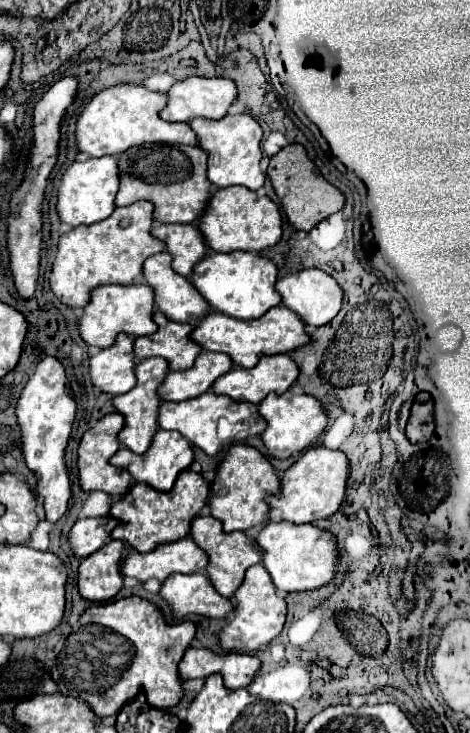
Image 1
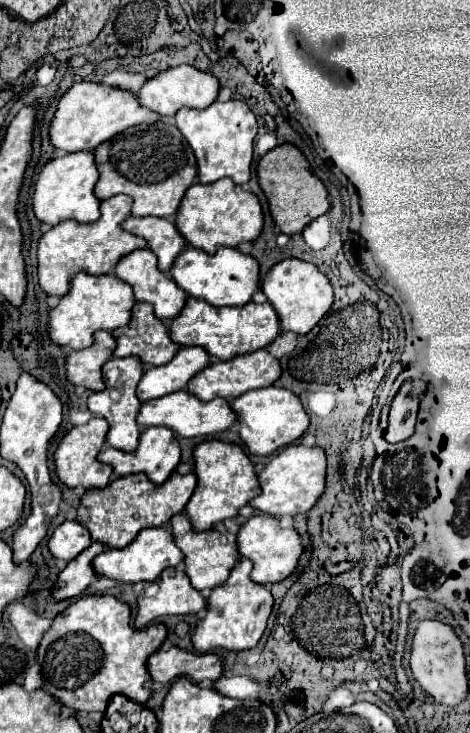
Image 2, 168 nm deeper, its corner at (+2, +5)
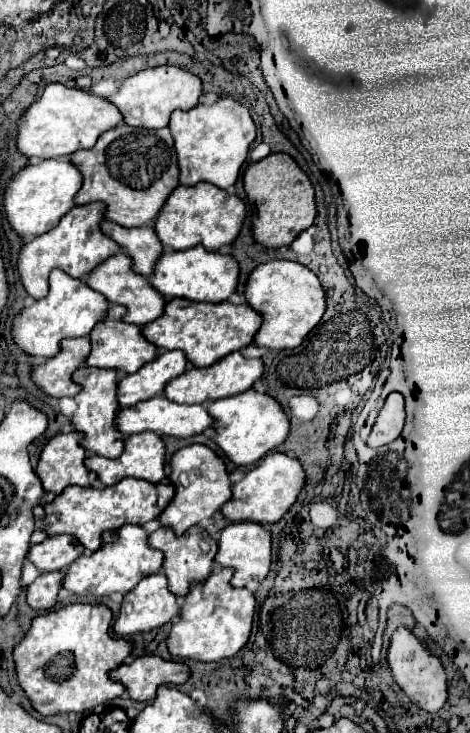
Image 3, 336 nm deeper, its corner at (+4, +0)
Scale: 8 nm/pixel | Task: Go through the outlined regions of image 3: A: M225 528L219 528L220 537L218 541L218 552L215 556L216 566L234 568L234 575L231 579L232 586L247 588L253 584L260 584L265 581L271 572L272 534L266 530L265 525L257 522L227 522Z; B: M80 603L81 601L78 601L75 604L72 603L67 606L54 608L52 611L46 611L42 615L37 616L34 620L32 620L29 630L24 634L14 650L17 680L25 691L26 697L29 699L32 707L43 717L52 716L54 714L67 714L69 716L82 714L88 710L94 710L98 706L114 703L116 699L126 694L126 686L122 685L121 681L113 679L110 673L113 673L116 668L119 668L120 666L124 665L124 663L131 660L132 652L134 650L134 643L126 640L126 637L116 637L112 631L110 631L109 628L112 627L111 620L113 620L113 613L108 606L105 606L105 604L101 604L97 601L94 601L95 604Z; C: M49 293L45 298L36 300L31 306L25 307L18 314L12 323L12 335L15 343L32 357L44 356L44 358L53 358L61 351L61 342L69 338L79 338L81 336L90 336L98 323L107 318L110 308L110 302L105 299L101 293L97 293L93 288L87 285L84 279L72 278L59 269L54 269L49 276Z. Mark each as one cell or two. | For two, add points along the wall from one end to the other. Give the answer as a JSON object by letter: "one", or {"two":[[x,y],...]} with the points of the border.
{"A":"one","B":"one","C":"one"}

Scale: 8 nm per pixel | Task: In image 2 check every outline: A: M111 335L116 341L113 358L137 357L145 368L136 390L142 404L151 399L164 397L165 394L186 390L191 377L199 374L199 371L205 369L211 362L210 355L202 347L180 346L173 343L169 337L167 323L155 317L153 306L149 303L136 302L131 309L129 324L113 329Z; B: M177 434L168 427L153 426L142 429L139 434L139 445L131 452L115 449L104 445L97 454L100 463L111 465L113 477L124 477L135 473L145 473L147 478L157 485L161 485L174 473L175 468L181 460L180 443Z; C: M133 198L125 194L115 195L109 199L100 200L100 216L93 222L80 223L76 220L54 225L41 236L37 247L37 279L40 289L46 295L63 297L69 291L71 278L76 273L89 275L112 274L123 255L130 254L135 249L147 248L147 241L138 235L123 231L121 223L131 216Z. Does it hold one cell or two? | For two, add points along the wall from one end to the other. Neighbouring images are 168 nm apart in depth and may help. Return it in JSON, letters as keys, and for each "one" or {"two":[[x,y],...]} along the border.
{"A":{"two":[[180,346],[164,364],[150,366],[145,369]]},"B":"one","C":"one"}

